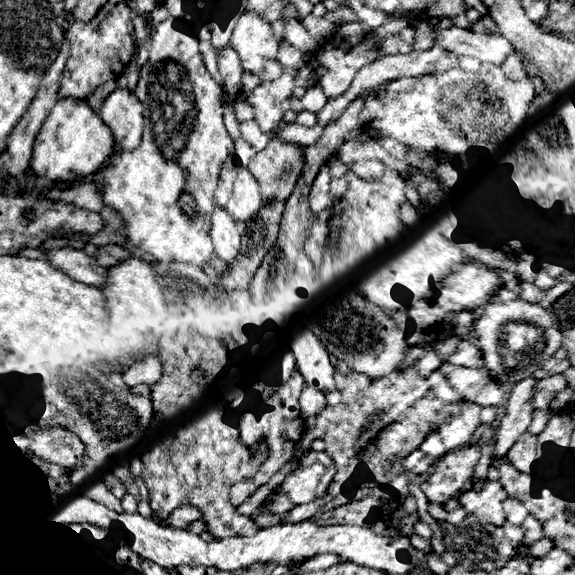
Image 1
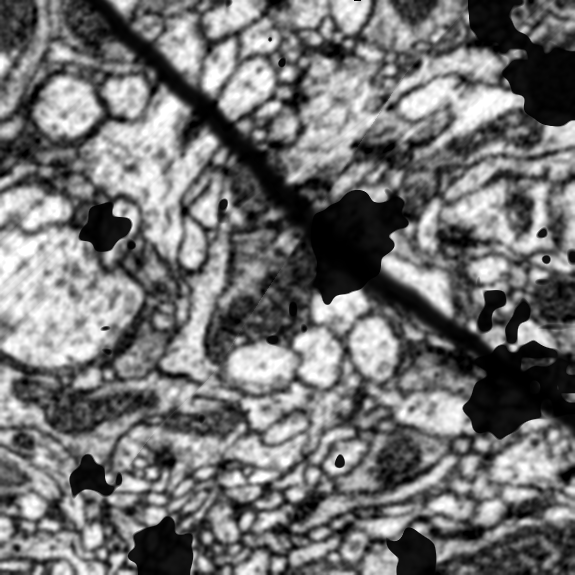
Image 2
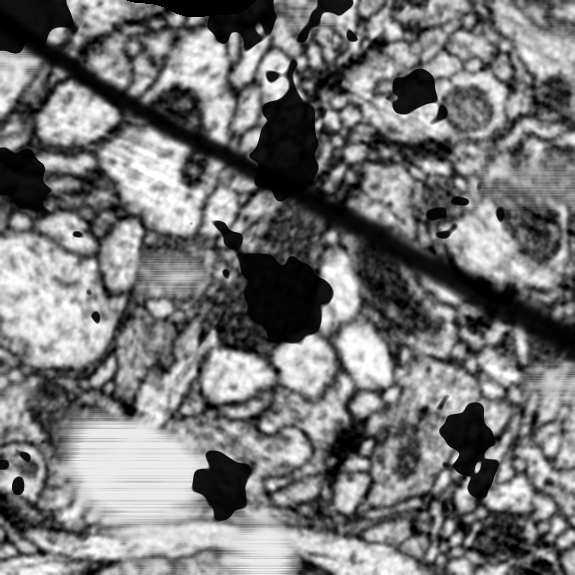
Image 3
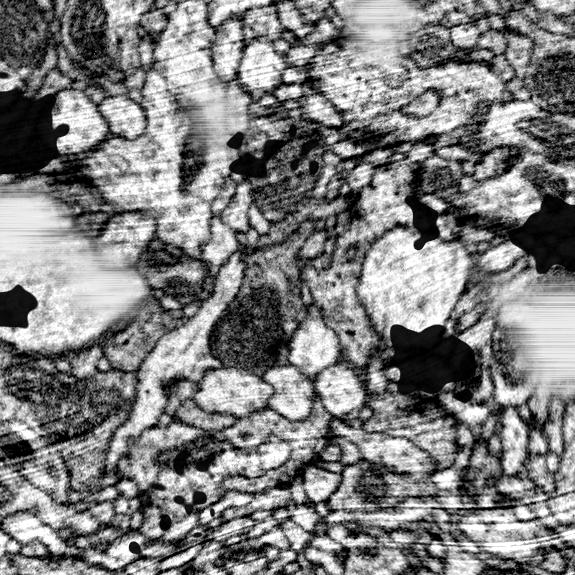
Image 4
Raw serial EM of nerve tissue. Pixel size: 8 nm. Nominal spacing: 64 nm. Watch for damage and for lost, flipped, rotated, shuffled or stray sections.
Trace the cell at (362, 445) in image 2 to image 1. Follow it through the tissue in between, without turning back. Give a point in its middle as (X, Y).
(301, 484)

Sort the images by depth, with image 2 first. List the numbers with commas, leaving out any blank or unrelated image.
2, 4, 3, 1

